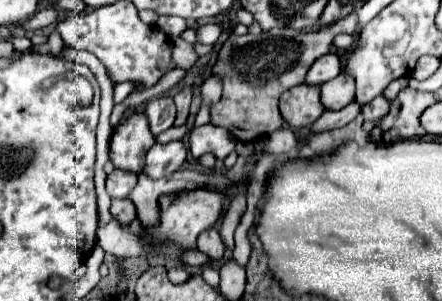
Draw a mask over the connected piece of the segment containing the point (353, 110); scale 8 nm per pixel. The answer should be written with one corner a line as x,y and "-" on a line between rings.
348,104
346,108
338,110
338,112
324,112
312,126
310,130
312,132
324,132
324,130
336,130
336,128
342,128
346,126
348,122
352,122
358,114
360,114
360,104

